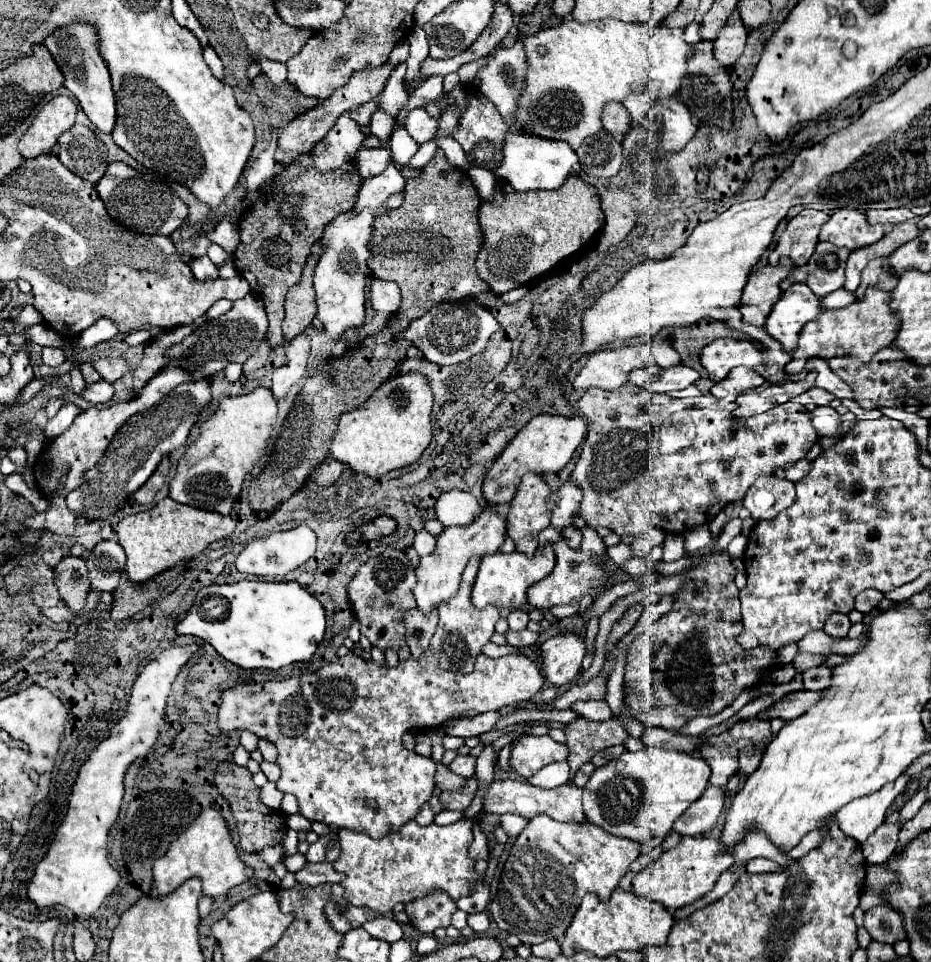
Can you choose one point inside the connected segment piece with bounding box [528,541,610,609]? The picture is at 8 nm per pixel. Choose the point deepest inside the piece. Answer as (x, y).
(575, 575)

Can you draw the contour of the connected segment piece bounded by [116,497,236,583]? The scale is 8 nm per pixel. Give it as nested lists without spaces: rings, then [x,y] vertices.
[[[166,497],[148,511],[124,517],[116,527],[116,539],[126,551],[126,573],[130,581],[144,583],[154,575],[174,567],[178,561],[198,557],[212,541],[228,537],[234,527],[236,523],[230,515],[202,511]]]

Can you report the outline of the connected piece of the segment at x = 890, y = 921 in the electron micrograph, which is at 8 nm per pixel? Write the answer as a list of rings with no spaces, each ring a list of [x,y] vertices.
[[[876,905],[868,909],[864,915],[864,927],[870,933],[870,937],[880,943],[892,945],[900,939],[906,939],[902,917],[890,905]]]

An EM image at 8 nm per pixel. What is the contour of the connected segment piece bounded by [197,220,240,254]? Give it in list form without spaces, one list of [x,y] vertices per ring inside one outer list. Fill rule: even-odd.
[[[227,220],[221,221],[213,232],[207,234],[201,229],[197,230],[197,234],[205,236],[213,243],[220,245],[226,252],[233,254],[240,242],[239,230]]]

